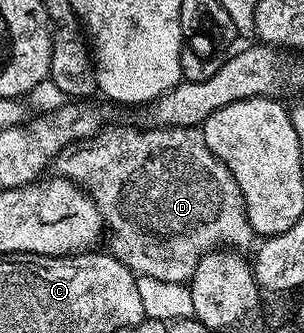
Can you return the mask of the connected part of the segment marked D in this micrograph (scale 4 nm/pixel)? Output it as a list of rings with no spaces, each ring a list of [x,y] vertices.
[[[105,124],[96,136],[89,137],[88,140],[81,141],[79,144],[73,143],[69,145],[63,153],[58,154],[54,159],[54,169],[56,165],[55,172],[59,176],[65,177],[68,181],[74,181],[77,185],[83,187],[88,196],[95,201],[98,211],[104,220],[107,252],[119,259],[137,277],[162,279],[166,283],[188,283],[191,282],[200,260],[207,253],[212,252],[213,249],[227,247],[233,251],[248,251],[248,248],[251,250],[253,248],[252,240],[254,240],[254,234],[250,227],[250,219],[246,215],[242,193],[238,187],[238,183],[234,179],[234,175],[230,175],[228,168],[216,159],[215,155],[210,151],[210,147],[206,147],[203,128],[174,127],[170,125],[143,128],[139,129],[136,125]]]

